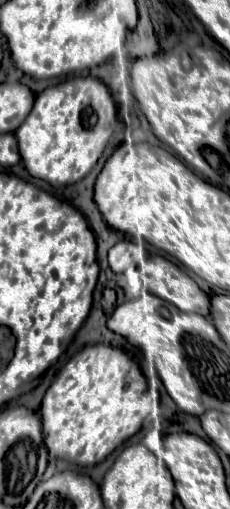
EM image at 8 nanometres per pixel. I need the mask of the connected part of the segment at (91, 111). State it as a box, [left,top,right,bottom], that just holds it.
[16,77,120,185]

